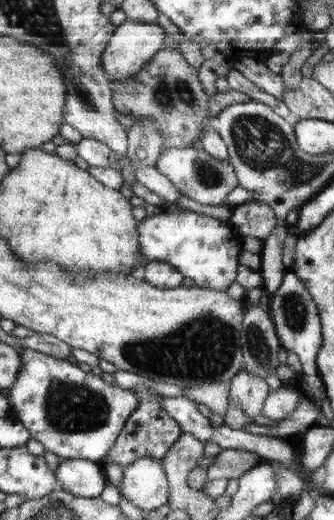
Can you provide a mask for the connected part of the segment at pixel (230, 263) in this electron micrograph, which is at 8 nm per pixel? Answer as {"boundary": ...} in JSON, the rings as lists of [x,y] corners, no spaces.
{"boundary":[[[169,207],[160,209],[152,217],[140,221],[139,230],[143,265],[152,260],[168,262],[176,267],[184,278],[190,277],[196,286],[218,291],[227,291],[230,285],[236,282],[240,267],[240,241],[238,233],[222,221],[191,210]]]}

